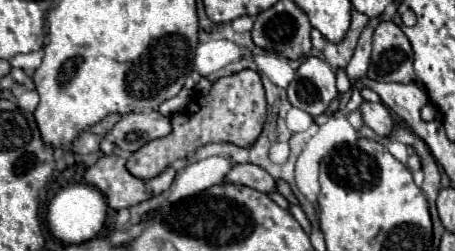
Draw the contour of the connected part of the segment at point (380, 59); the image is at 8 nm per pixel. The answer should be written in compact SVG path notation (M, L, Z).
M380 21L372 39L372 61L366 77L382 83L414 81L412 47L408 37L392 21Z

